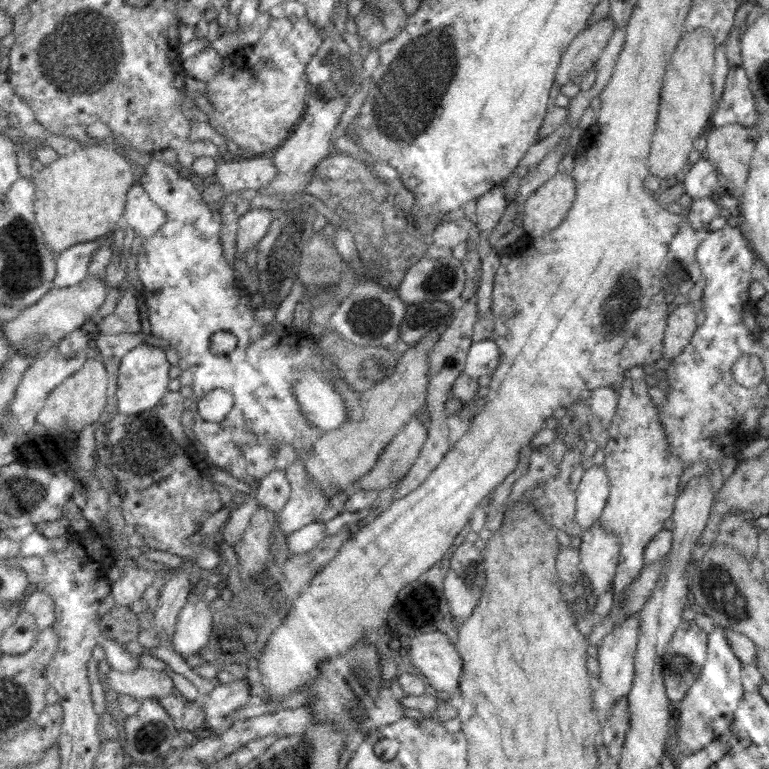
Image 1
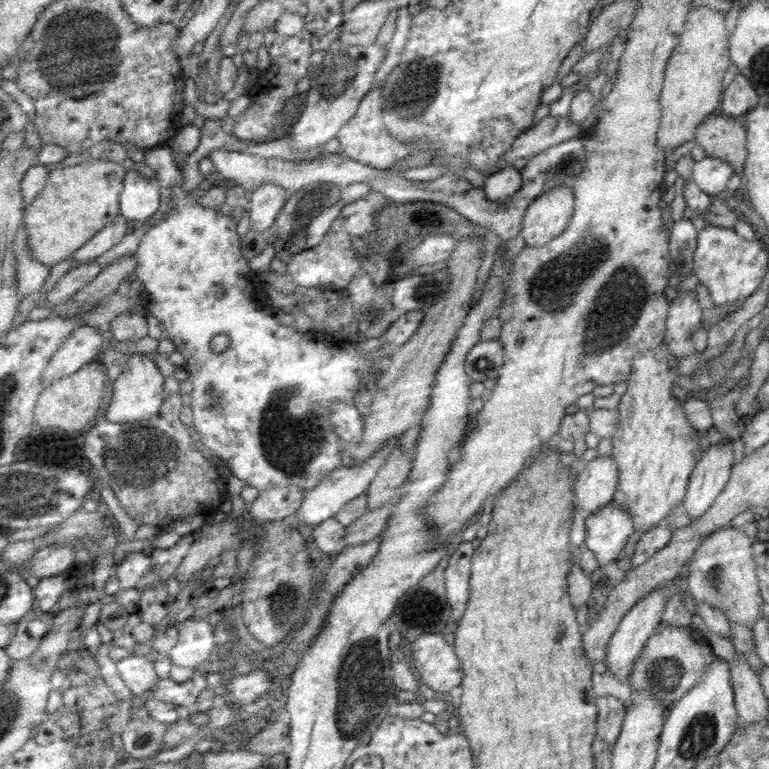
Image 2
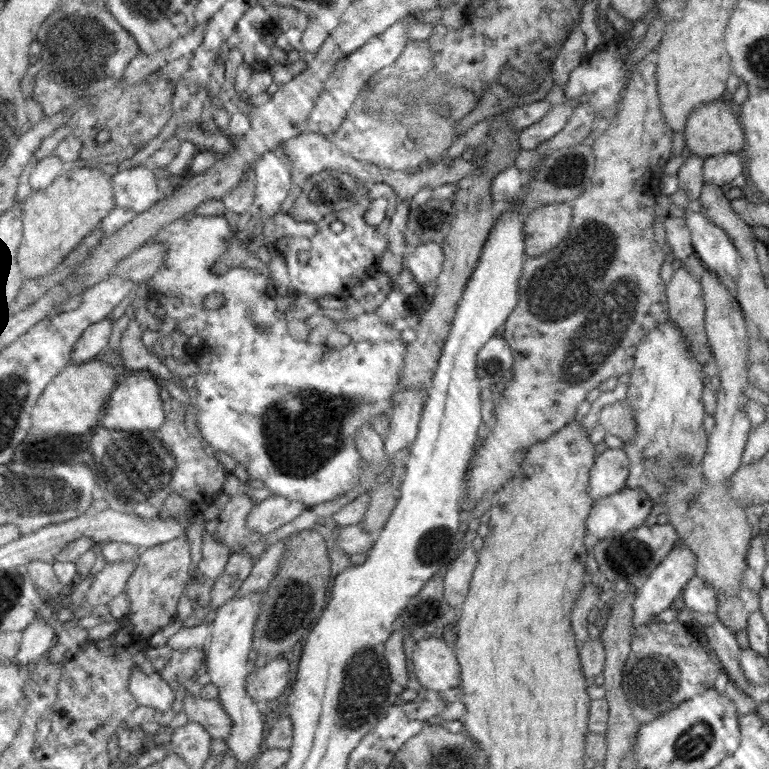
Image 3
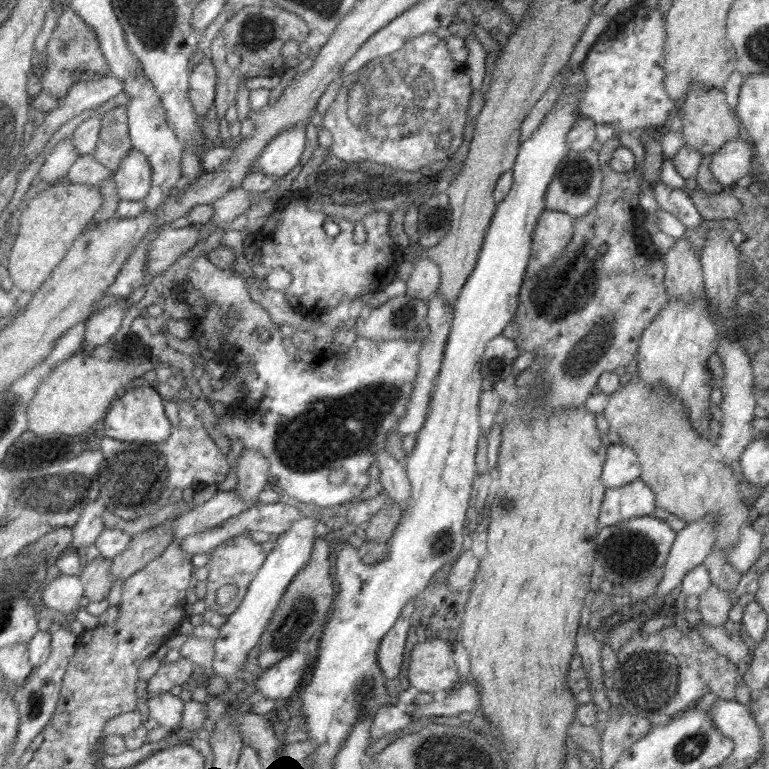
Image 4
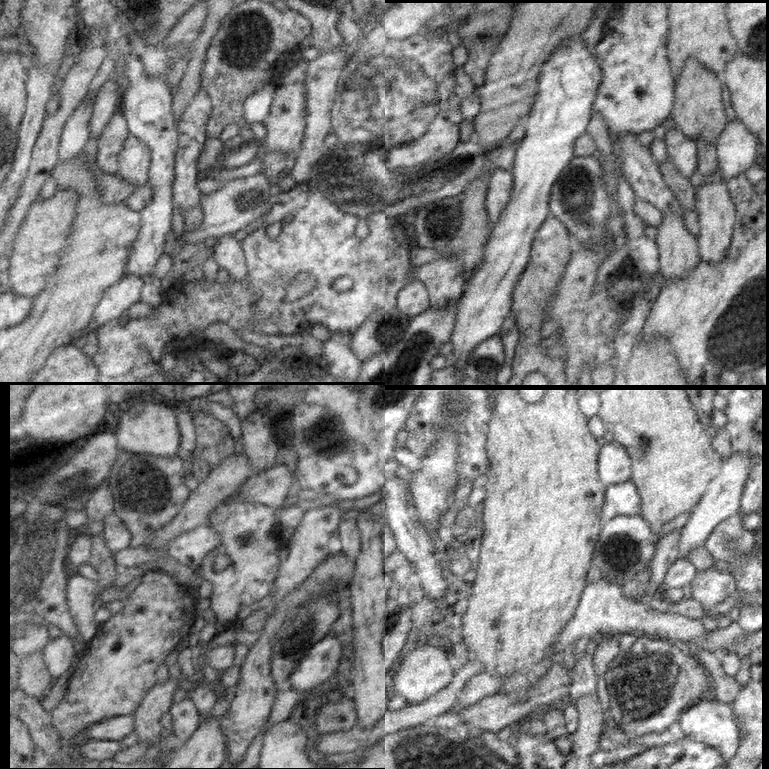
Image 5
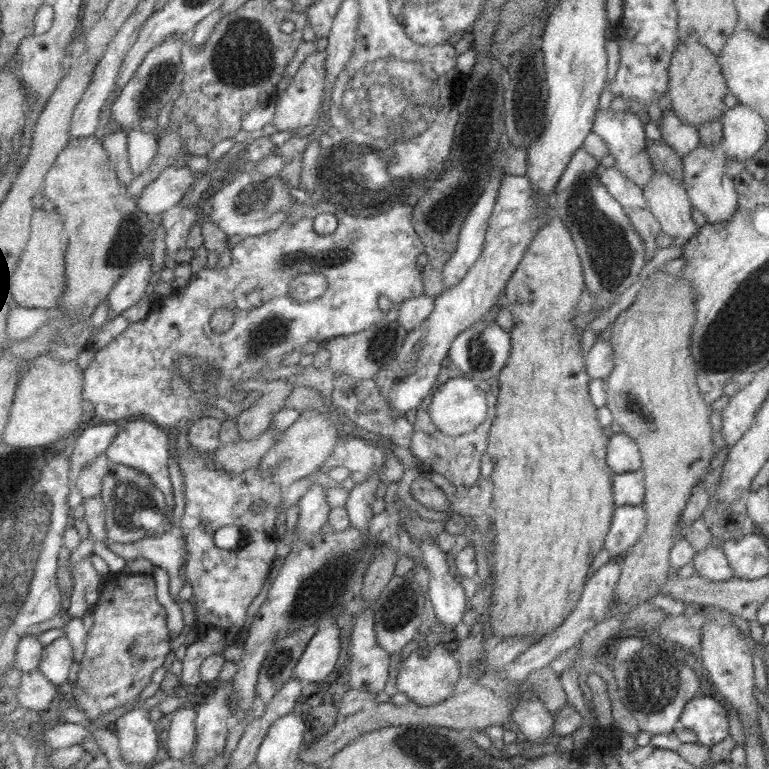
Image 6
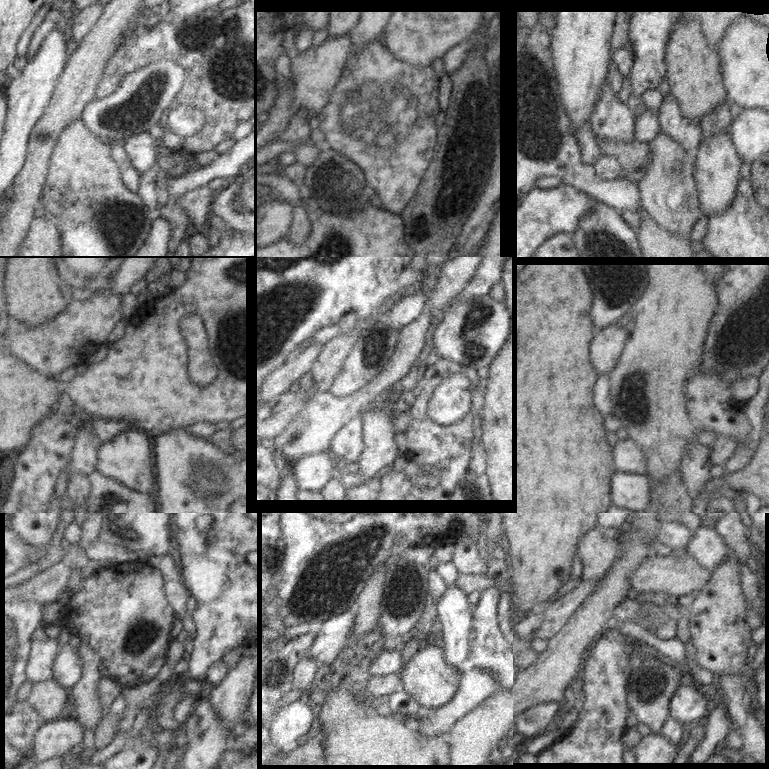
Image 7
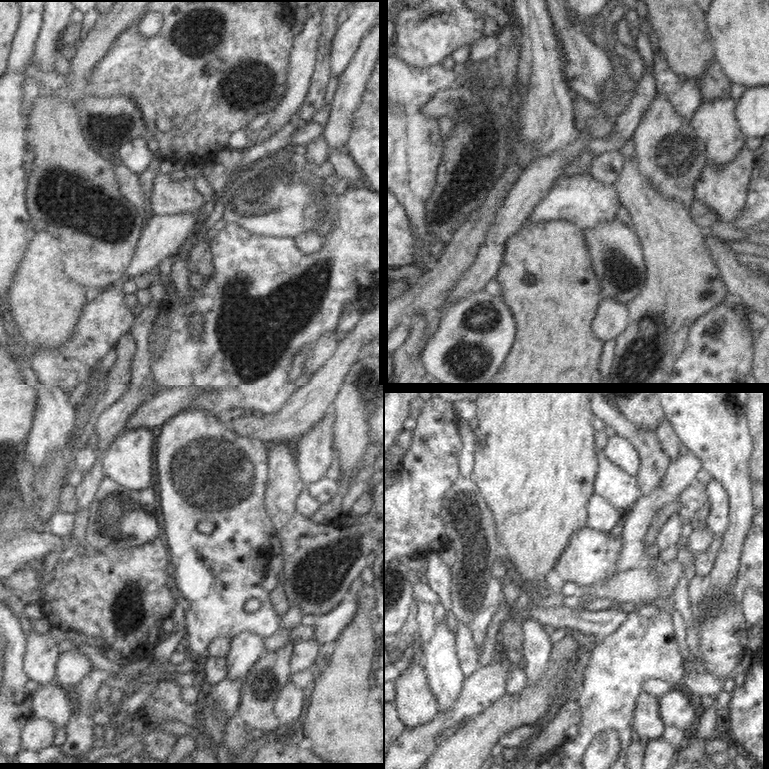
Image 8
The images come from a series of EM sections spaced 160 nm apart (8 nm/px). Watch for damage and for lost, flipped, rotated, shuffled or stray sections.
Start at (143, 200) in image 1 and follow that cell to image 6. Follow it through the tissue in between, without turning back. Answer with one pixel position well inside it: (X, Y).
(144, 147)

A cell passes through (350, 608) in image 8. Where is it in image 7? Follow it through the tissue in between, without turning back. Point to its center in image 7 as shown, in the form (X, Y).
(336, 631)

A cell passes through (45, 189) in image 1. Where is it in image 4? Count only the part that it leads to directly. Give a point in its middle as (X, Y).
(53, 221)

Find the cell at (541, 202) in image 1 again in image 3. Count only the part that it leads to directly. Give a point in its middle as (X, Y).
(543, 228)

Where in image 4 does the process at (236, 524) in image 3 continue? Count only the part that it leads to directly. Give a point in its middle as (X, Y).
(254, 471)

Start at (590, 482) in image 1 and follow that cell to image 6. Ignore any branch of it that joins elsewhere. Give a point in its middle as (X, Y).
(623, 455)

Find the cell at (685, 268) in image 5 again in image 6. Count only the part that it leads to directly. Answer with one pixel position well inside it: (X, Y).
(667, 199)

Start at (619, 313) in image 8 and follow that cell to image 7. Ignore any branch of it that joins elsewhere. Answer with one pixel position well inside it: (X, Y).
(607, 345)

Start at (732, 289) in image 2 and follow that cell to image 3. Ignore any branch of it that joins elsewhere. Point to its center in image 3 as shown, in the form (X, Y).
(712, 246)

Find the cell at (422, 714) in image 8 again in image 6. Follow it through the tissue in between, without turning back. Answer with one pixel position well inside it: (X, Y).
(428, 676)

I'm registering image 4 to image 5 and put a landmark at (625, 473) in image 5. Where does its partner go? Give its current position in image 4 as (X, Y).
(633, 468)

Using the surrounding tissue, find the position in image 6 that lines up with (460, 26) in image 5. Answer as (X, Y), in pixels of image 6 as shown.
(464, 24)

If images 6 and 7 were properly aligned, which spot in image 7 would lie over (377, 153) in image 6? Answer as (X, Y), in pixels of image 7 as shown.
(364, 165)

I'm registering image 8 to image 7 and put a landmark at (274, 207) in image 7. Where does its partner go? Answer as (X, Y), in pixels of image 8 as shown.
(281, 197)

